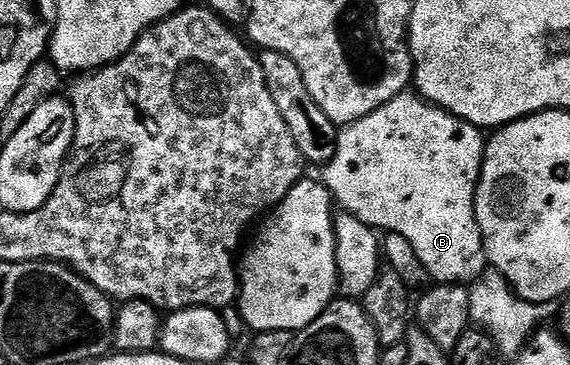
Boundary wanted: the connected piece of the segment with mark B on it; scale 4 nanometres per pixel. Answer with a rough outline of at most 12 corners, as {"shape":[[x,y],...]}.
{"shape":[[416,93],[336,136],[322,182],[436,283],[486,267],[486,135]]}

